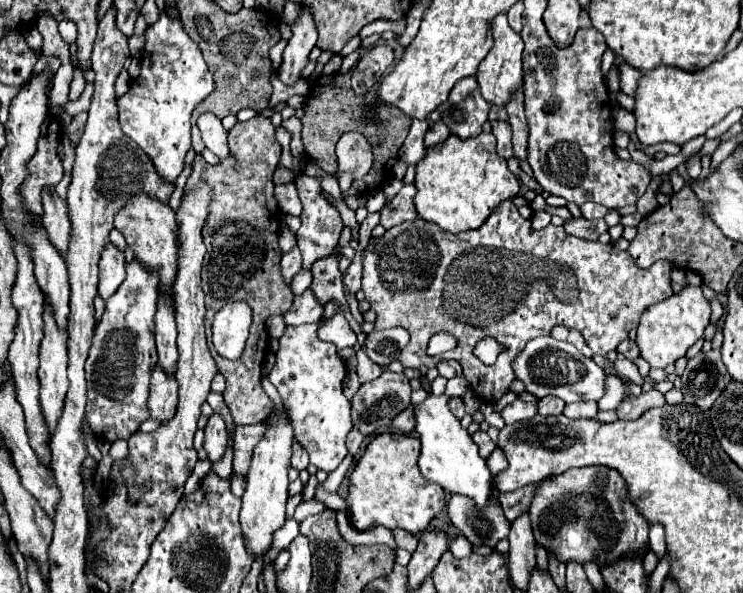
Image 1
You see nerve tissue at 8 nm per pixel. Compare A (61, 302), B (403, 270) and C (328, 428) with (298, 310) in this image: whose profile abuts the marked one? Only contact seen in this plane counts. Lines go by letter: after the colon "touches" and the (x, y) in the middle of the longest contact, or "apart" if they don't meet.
A: apart
B: apart
C: touches (302, 324)

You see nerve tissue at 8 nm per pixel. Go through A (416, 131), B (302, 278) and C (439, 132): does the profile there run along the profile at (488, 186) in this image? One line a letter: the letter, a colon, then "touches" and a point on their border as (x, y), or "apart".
A: touches (423, 156)
B: apart
C: touches (439, 143)

